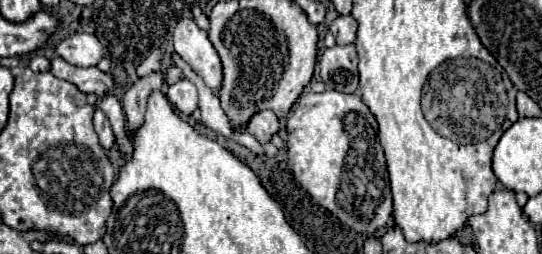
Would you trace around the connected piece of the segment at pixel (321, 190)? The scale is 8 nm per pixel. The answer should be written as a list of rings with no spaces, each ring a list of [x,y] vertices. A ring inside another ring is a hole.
[[[334,89],[324,93],[302,93],[298,99],[298,107],[294,109],[292,117],[286,123],[288,131],[288,165],[294,173],[294,179],[306,189],[312,199],[334,213],[342,223],[362,235],[374,235],[382,227],[386,227],[392,215],[392,195],[390,195],[390,181],[386,171],[384,151],[378,139],[378,123],[370,109],[364,105],[358,93],[346,95]]]

